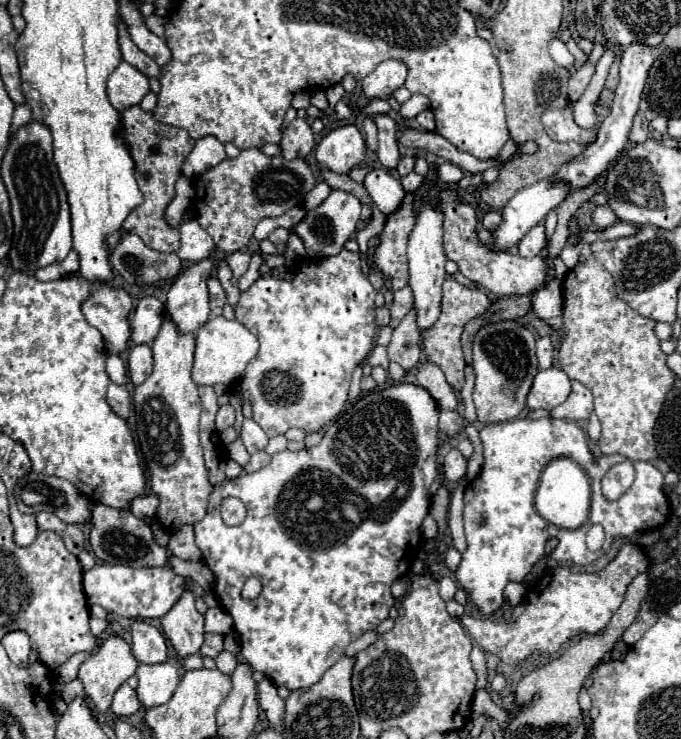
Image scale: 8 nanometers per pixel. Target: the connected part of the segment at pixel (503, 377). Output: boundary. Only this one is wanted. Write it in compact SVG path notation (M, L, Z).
M500 321L482 327L474 335L474 405L482 425L516 419L526 409L526 397L538 373L536 335L518 321Z

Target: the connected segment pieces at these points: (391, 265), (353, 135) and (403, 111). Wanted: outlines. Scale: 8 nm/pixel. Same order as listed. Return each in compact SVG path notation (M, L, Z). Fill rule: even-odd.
M406 193L400 207L386 219L384 231L380 233L380 243L374 251L374 267L390 277L392 289L398 291L408 285L408 263L406 263L406 241L416 225L414 193Z
M344 125L328 135L316 147L318 163L326 165L334 173L348 173L364 161L366 143L356 125Z
M412 95L402 107L400 107L400 115L402 117L416 117L420 111L430 107L430 99L426 95Z

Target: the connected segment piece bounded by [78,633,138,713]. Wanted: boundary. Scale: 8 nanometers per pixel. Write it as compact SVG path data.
M110 633L110 635L104 639L104 643L100 645L100 649L80 665L80 669L78 669L78 679L82 681L84 691L86 691L86 695L92 699L92 703L94 703L94 707L96 707L98 713L106 713L106 711L110 709L110 703L112 703L112 697L114 697L116 689L118 689L130 675L134 675L136 667L138 667L138 661L134 659L134 655L132 655L132 651L130 651L128 641L124 641L122 637L118 637L118 635L114 635L114 633Z

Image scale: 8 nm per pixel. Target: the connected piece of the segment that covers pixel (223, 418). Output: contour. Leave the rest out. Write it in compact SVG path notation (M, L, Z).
M222 405L218 409L218 415L216 415L216 429L226 429L226 427L232 427L234 425L234 409L232 405Z

